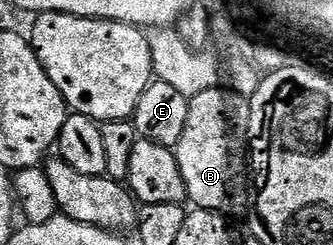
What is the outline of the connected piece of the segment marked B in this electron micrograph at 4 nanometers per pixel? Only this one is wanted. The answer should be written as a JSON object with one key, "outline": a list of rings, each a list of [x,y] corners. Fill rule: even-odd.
{"outline":[[[214,89],[190,98],[187,129],[183,129],[183,137],[179,137],[175,154],[187,185],[188,202],[193,202],[194,208],[215,211],[226,217],[246,210],[247,163],[241,160],[247,155],[246,135],[247,103],[244,98],[226,89]]]}

